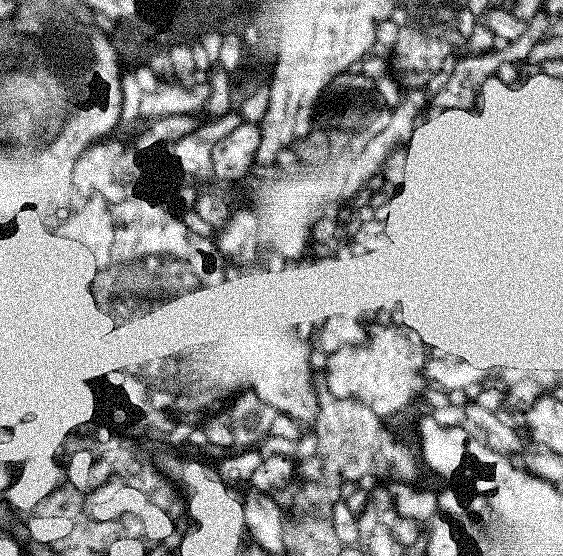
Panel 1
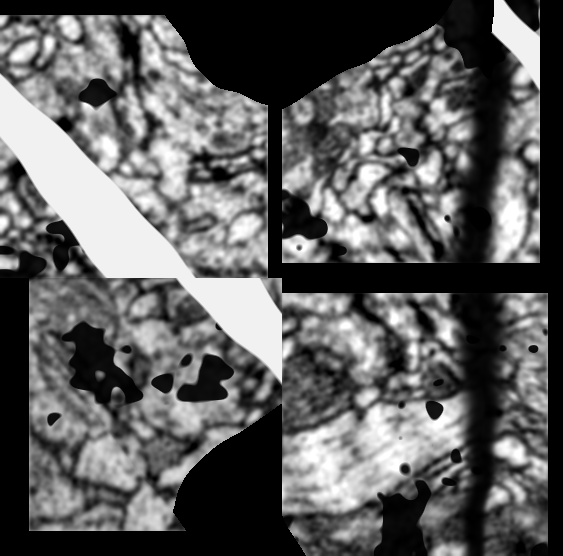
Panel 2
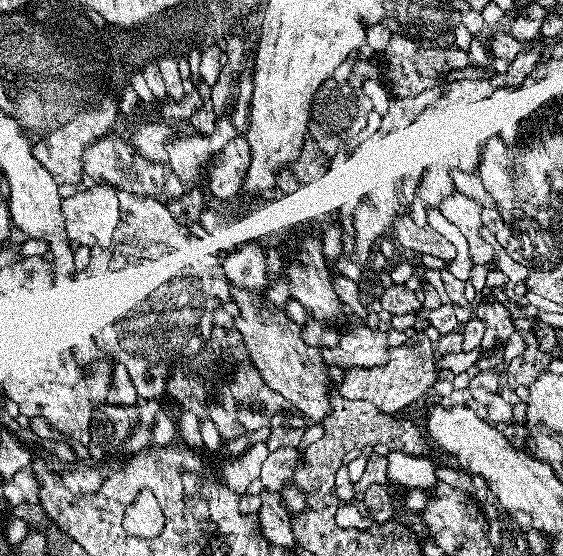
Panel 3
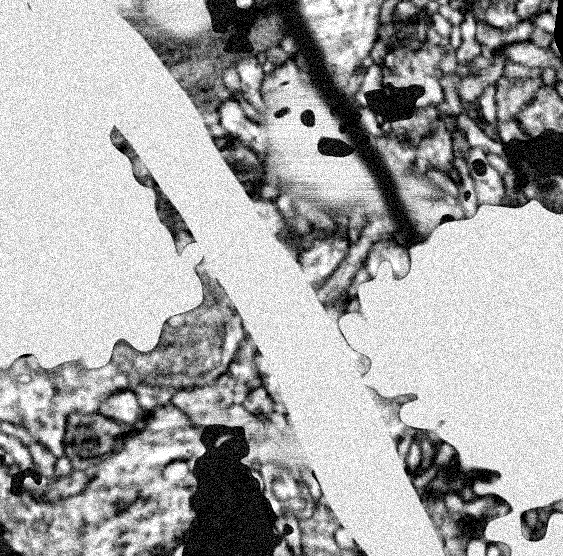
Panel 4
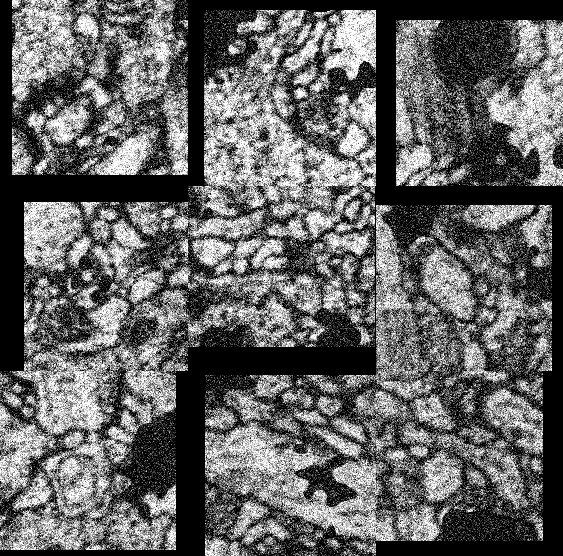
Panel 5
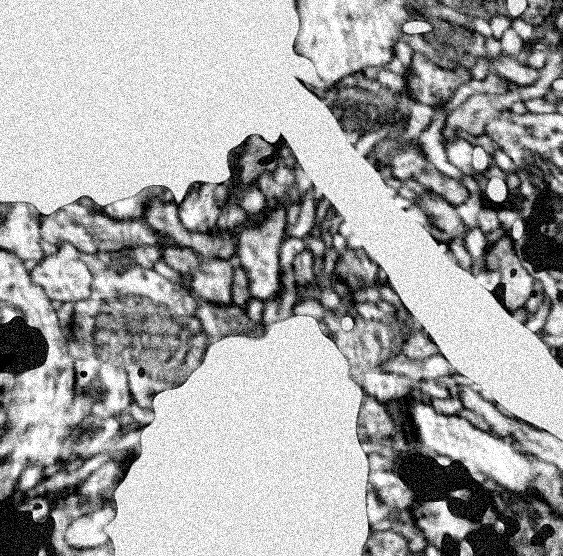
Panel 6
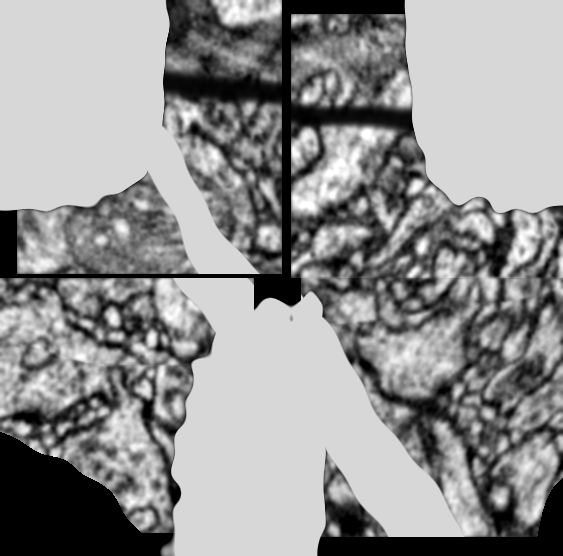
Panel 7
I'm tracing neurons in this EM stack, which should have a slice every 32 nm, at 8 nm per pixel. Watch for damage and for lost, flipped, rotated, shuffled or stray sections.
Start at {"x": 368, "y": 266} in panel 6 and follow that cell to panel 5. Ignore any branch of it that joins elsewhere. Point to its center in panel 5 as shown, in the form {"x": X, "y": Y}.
{"x": 142, "y": 211}

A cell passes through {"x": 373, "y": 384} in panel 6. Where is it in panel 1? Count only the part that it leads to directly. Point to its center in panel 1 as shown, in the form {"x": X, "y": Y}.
{"x": 393, "y": 370}

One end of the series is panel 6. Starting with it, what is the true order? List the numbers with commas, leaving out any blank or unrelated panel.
6, 1, 3, 2, 7, 4, 5

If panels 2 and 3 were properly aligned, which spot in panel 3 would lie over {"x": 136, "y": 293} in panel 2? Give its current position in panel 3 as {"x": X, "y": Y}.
{"x": 140, "y": 391}

